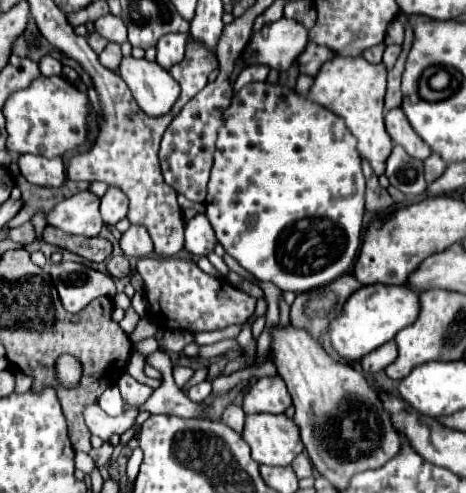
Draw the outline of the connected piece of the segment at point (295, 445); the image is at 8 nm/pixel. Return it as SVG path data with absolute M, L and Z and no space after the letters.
M248 415L242 437L252 449L252 459L260 465L288 467L304 451L298 427L282 415Z

